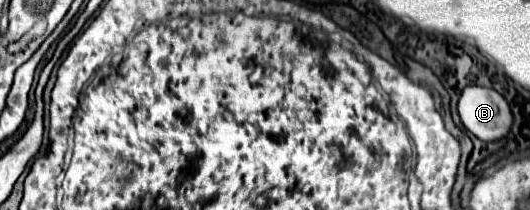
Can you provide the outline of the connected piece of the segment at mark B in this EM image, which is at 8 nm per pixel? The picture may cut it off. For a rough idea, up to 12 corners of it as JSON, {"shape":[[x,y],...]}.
{"shape":[[462,91],[464,127],[486,143],[506,137],[514,121],[498,91]]}

